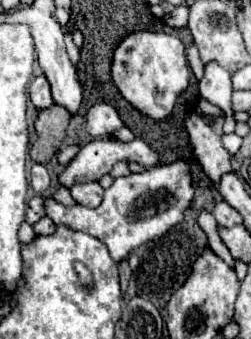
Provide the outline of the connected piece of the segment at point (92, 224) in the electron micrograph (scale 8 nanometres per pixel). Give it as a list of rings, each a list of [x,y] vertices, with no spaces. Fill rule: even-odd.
[[[176,160],[168,166],[154,166],[140,174],[116,178],[114,184],[104,192],[102,204],[98,208],[86,208],[78,204],[66,208],[48,196],[44,200],[44,210],[54,224],[66,224],[74,230],[84,230],[86,234],[100,238],[108,246],[112,260],[120,262],[144,242],[166,234],[172,226],[176,226],[176,222],[182,222],[184,210],[190,206],[194,196],[190,168],[190,160]]]

